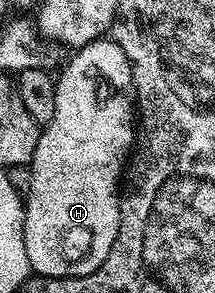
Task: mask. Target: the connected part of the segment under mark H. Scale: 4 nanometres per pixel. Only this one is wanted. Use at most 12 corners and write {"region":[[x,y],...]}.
{"region":[[113,39],[57,74],[24,197],[39,277],[100,267],[136,140]]}

